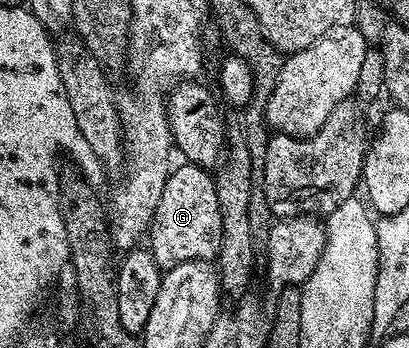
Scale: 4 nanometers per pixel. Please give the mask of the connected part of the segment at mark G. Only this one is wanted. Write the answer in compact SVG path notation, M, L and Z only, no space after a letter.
M182 163L182 166L171 172L164 183L164 195L160 195L160 207L156 207L156 215L148 230L148 248L156 259L158 268L165 271L175 269L180 263L189 261L213 262L221 247L221 207L217 201L215 178L207 170L198 165Z

